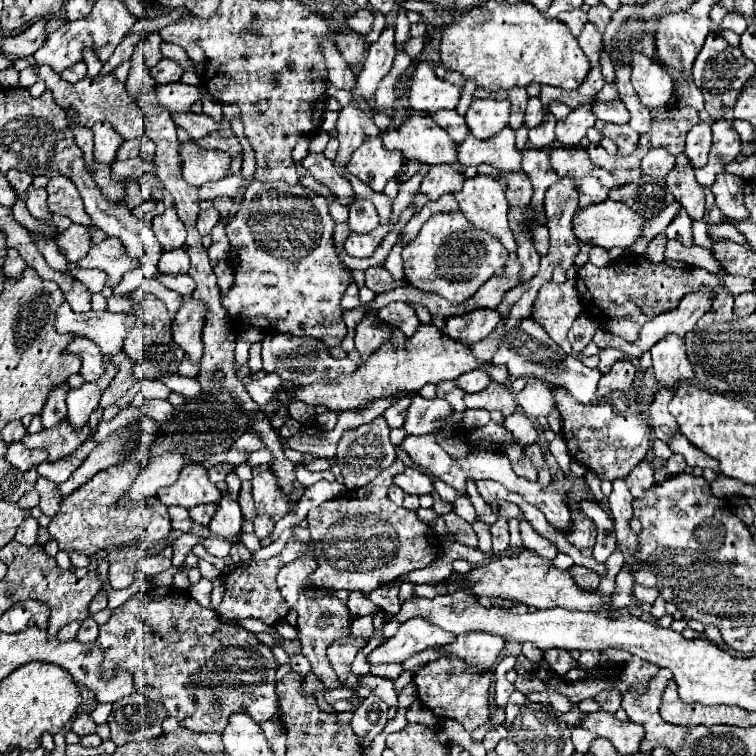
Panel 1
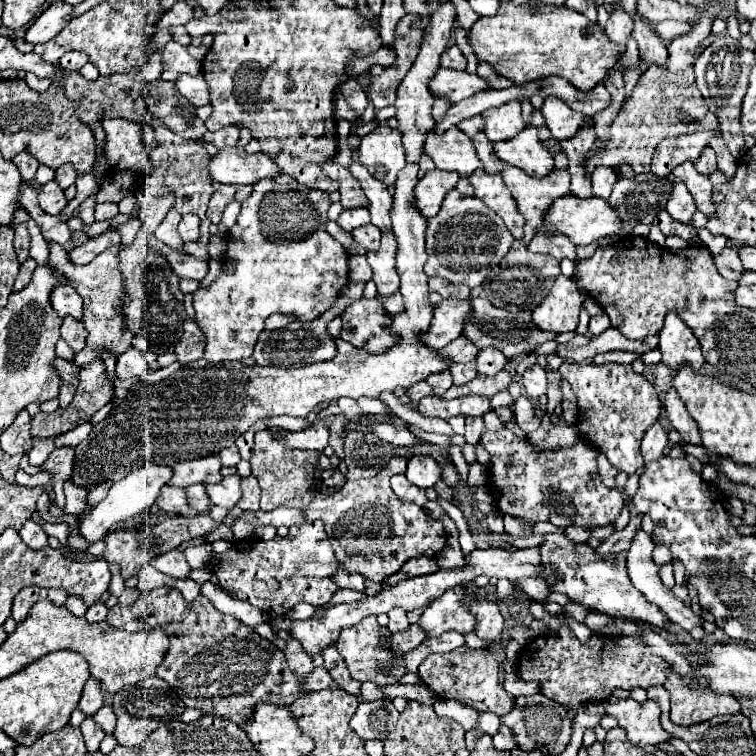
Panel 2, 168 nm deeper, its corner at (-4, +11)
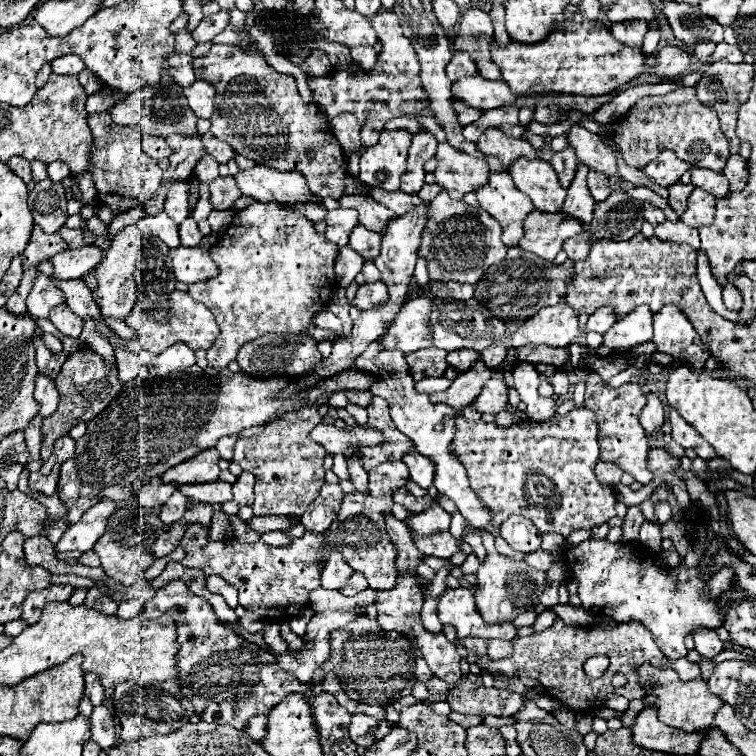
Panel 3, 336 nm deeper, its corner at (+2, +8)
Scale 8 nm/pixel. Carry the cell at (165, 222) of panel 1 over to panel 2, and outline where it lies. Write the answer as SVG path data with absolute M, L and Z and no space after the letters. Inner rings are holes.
M185 214L179 222L179 236L185 240L185 242L195 242L199 240L199 224L201 220L197 216L191 216L191 214Z

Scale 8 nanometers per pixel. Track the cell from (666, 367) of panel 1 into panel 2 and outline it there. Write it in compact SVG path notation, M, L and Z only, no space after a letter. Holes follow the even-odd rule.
M675 312L665 316L665 326L659 332L659 338L659 350L663 354L661 362L667 368L679 370L681 366L691 366L699 370L705 364L697 338Z

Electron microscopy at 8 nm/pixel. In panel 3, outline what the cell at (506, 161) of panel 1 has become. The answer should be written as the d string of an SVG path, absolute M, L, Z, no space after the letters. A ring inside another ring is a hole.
M517 159L509 169L519 191L531 197L537 211L557 213L563 209L567 189L559 185L555 169L541 159Z

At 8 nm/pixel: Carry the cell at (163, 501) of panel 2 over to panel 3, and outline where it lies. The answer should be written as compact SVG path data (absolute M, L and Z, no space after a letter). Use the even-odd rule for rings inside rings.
M151 477L151 481L147 485L141 485L139 489L139 503L143 507L151 507L151 509L159 509L175 491L175 485L163 483L159 477Z

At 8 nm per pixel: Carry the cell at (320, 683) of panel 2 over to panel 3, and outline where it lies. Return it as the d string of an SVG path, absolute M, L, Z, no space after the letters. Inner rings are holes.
M173 581L161 589L145 605L141 615L145 619L169 613L177 621L179 633L179 685L195 707L195 713L207 723L231 725L249 733L255 741L265 739L269 711L289 693L303 693L311 697L311 685L299 683L291 673L275 663L275 655L263 651L259 645L235 635L233 629L219 623L211 605L189 591L183 581Z

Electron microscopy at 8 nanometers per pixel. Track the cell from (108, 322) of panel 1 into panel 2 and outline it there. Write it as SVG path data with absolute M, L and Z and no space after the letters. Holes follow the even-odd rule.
M57 286L51 294L51 306L61 318L71 316L83 320L83 298L71 286Z

